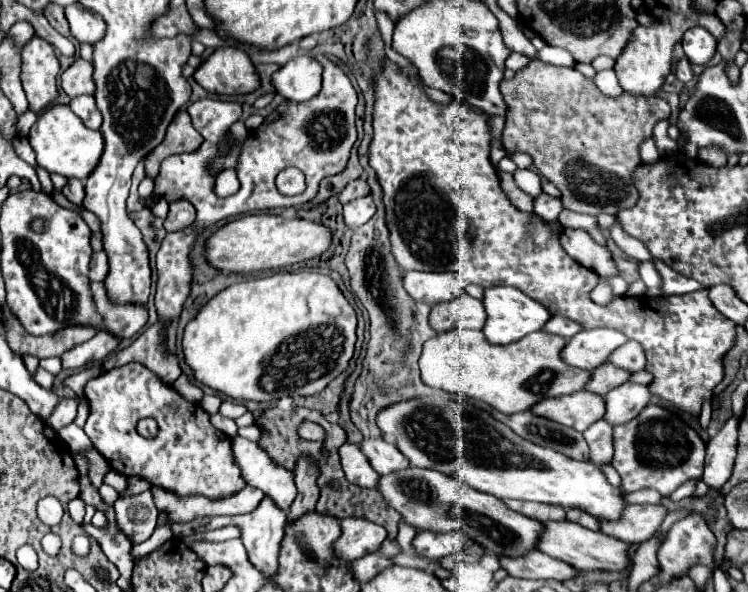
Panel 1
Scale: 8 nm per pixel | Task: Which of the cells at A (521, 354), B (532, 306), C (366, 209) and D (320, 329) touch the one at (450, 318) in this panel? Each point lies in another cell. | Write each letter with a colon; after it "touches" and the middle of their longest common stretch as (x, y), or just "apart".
A: touches (459, 327)
B: touches (485, 311)
C: apart
D: apart

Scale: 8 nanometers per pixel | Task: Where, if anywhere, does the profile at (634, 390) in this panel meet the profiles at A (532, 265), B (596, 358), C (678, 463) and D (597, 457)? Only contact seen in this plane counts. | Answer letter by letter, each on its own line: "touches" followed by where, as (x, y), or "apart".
A: touches (650, 390)
B: apart
C: touches (633, 418)
D: touches (608, 422)

